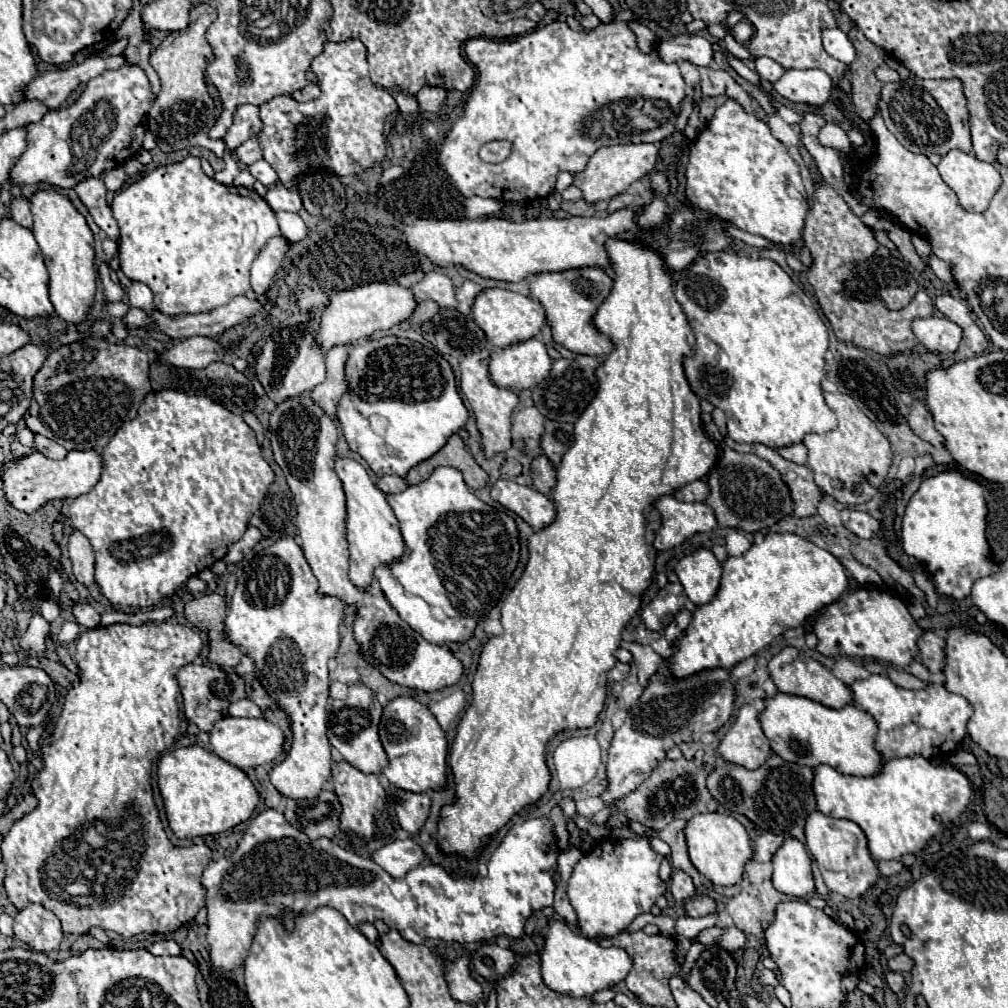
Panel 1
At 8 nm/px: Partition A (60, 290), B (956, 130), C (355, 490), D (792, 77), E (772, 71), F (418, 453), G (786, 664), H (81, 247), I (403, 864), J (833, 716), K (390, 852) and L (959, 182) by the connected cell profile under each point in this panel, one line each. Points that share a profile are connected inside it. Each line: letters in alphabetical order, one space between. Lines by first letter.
A H
B
C
D
E
F
G
I K
J
L

